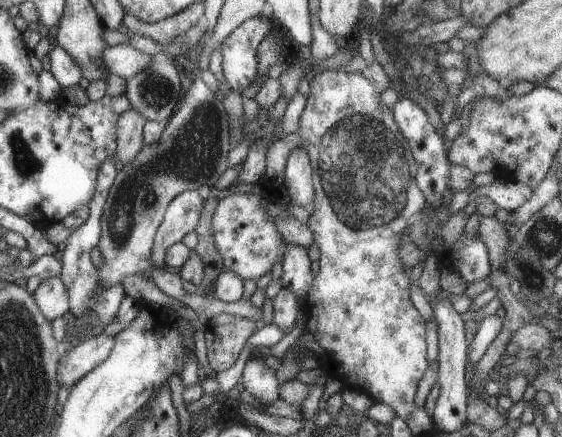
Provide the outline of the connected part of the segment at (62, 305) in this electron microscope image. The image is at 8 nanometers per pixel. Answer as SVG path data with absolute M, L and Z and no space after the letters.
M53 276L40 281L32 293L38 311L48 321L68 312L68 297L66 287L59 276Z

